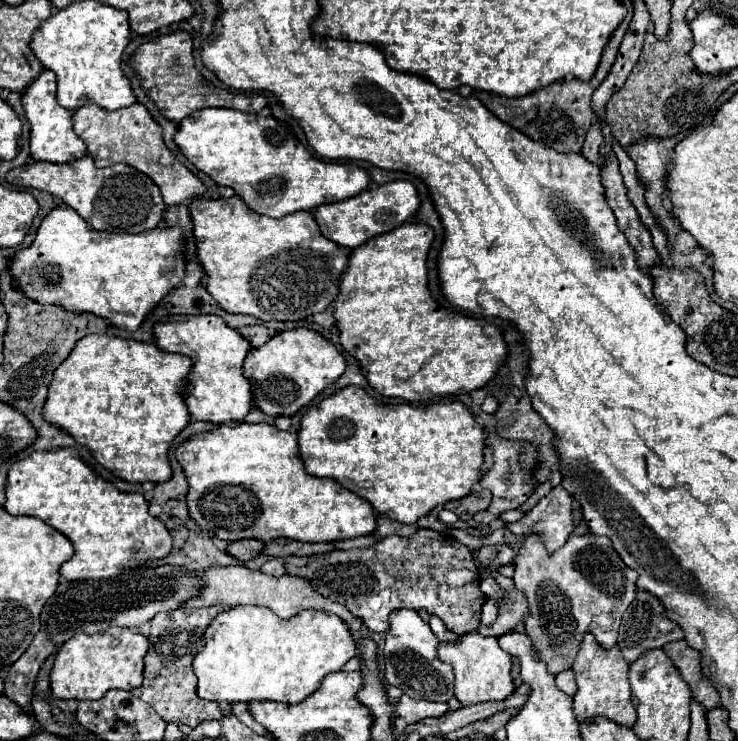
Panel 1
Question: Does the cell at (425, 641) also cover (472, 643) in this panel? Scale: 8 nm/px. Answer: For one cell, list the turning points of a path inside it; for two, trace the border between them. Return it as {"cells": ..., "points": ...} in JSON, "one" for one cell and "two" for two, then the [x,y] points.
{"cells":"two","points":[[439,643],[438,656],[440,660],[450,663],[451,667],[453,667],[455,678],[453,695]]}

